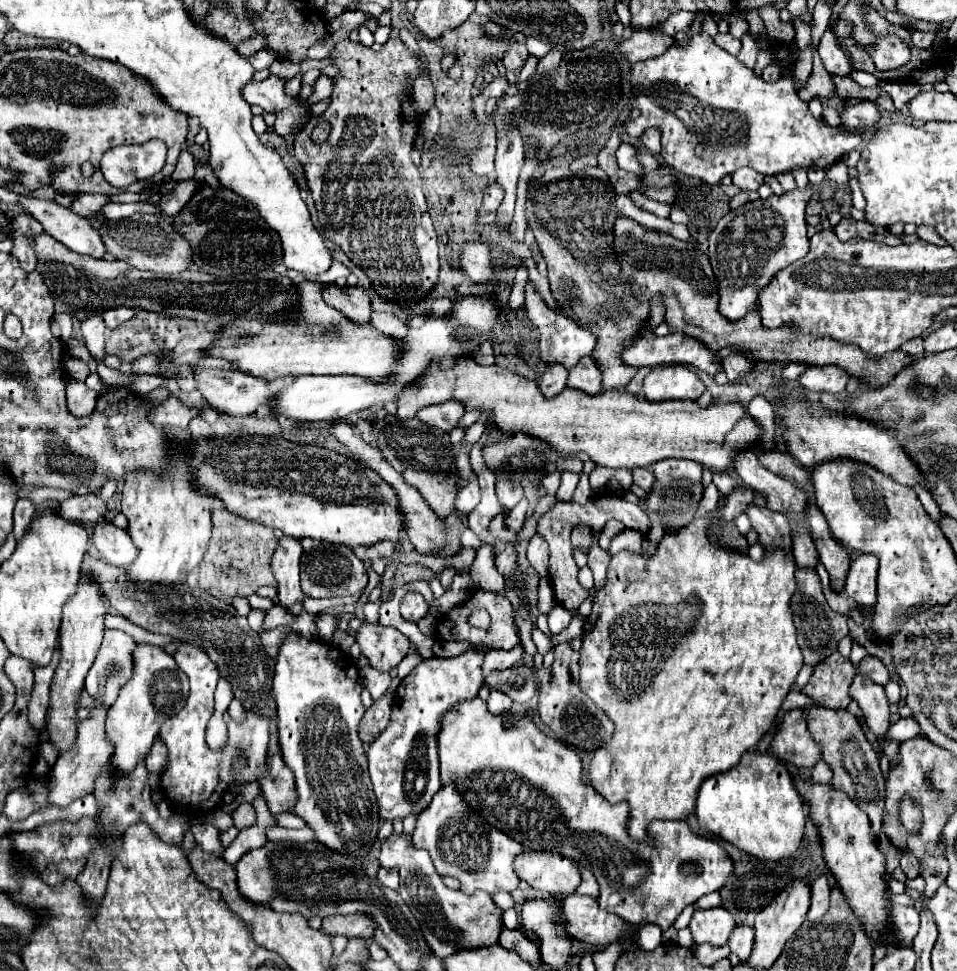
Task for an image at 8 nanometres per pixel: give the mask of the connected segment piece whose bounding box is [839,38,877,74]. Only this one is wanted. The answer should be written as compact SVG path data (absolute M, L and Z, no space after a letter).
M851 38L839 40L839 44L841 44L843 50L847 50L847 52L853 56L853 68L855 68L855 70L867 70L867 72L871 72L871 74L877 74L877 70L875 70L875 66L873 66L871 58L867 56L867 52L865 52L863 48L859 48Z

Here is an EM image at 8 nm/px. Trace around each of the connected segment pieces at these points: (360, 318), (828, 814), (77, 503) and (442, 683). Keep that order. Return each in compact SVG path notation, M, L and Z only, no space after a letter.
M329 284L329 286L323 286L321 294L323 294L323 300L329 306L337 308L347 318L351 318L351 320L355 320L359 324L367 324L369 322L371 304L369 304L369 298L367 298L363 288L359 288L359 286L341 288L341 286Z
M795 780L799 794L809 800L811 818L819 824L819 834L823 840L823 858L827 868L835 876L839 888L847 896L849 906L861 920L867 934L877 940L887 930L887 912L889 902L885 900L887 894L886 860L877 848L877 838L871 832L867 814L849 800L841 790L831 786L811 786L807 782Z
M85 494L85 496L71 496L63 500L57 508L57 514L63 520L73 520L81 524L95 524L105 518L105 502L97 494Z
M467 650L455 658L433 656L431 660L423 660L417 668L413 668L413 672L407 678L403 678L395 694L389 726L367 748L369 774L371 774L373 790L377 796L377 804L379 804L379 816L383 820L395 820L395 818L405 818L409 814L421 814L423 808L427 808L429 800L433 800L433 796L439 792L441 782L439 782L439 762L437 762L437 750L435 750L437 730L439 730L437 724L441 714L453 708L457 702L477 696L479 688L483 686L483 672L481 672L483 656L485 652L481 650Z

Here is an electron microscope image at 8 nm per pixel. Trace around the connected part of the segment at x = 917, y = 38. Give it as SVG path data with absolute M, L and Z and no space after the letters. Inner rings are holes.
M915 30L915 34L913 34L913 46L917 50L929 50L931 44L933 44L933 40L935 40L935 34L919 32L919 30Z

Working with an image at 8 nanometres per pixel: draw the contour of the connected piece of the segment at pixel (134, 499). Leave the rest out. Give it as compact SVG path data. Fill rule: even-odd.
M171 456L173 464L165 474L153 472L129 472L123 486L123 514L129 522L127 532L139 550L137 558L129 566L117 584L149 582L149 584L183 584L189 572L197 570L211 538L211 510L215 506L213 496L201 496L189 482L185 468L185 456Z

